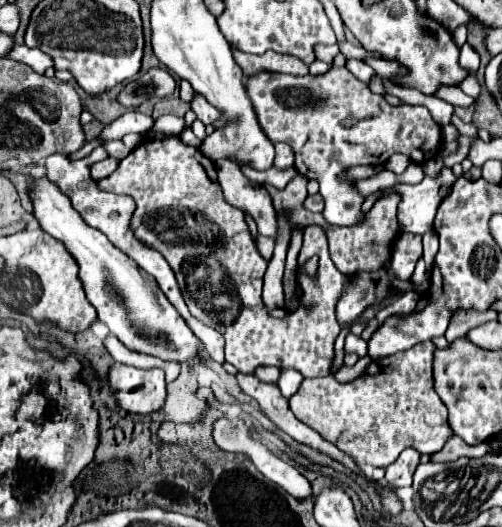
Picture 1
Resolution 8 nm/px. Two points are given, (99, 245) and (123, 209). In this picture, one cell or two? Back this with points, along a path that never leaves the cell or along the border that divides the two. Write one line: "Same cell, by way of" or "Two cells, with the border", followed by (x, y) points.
Two cells, with the border (76, 210), (89, 226), (103, 232), (119, 250), (127, 254), (135, 263)

